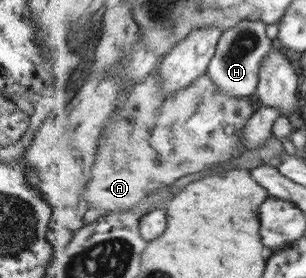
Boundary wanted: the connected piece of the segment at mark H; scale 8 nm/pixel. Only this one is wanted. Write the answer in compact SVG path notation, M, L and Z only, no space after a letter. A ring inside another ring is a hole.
M243 20L228 29L219 40L218 50L208 67L209 75L220 87L219 92L236 98L256 96L262 61L275 44L275 40L267 37L267 24L264 21Z

